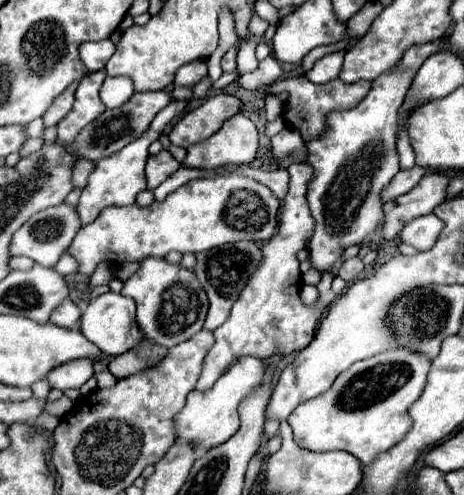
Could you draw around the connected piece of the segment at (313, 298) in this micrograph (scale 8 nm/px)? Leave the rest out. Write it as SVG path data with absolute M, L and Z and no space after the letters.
M302 285L302 289L300 289L300 299L302 299L302 303L304 305L308 305L308 307L312 307L316 301L318 301L318 289L314 287L314 285Z

